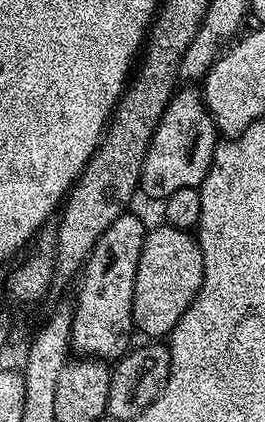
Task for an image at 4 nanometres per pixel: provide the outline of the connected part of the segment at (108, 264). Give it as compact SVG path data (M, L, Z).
M128 212L117 216L117 220L113 220L113 224L109 224L109 228L105 228L97 240L93 252L83 265L78 279L79 295L73 301L71 311L73 328L70 349L76 355L118 360L132 345L131 305L137 280L137 264L141 260L141 248L147 239L148 229L148 223L143 223L134 212Z

